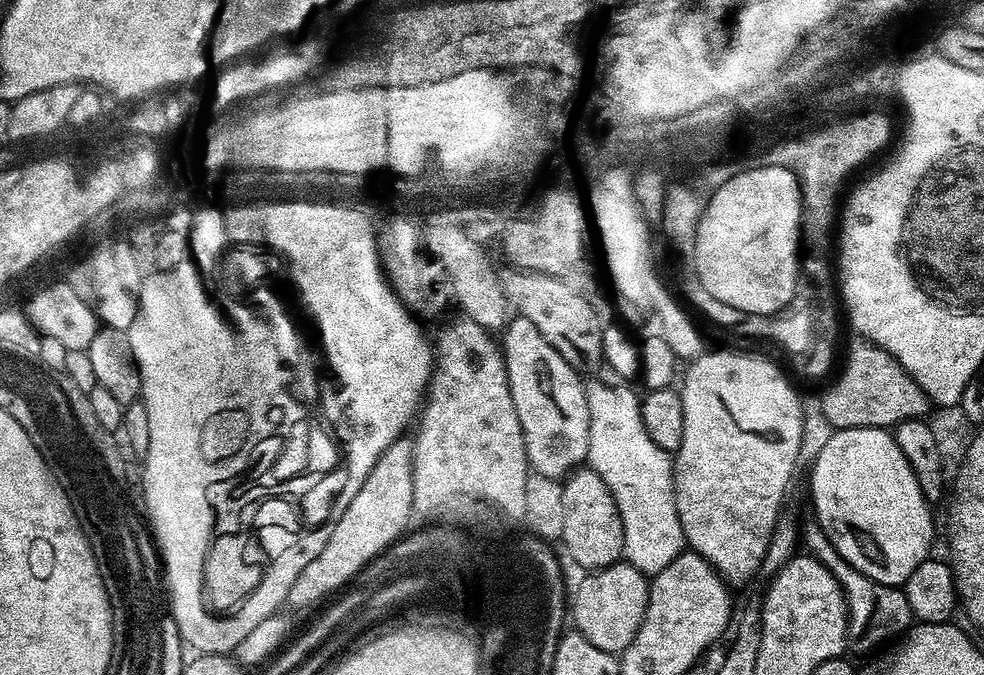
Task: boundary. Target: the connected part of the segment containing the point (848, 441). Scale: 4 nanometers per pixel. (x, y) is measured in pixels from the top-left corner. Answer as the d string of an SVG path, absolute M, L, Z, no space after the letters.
M841 428L833 431L832 437L822 447L822 452L818 454L815 463L811 465L812 471L812 504L816 507L815 523L820 525L830 540L837 548L838 554L842 556L856 570L870 578L874 583L891 584L895 586L903 585L906 578L910 578L910 574L914 574L916 567L924 560L928 559L928 552L934 541L932 534L932 512L930 502L922 494L922 490L918 486L918 478L914 478L914 470L910 470L910 462L902 454L902 450L898 450L895 435L891 431L882 428Z

